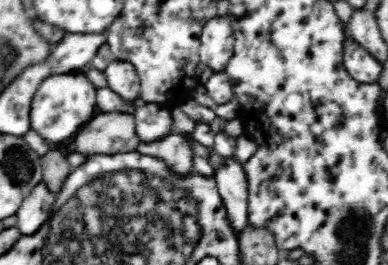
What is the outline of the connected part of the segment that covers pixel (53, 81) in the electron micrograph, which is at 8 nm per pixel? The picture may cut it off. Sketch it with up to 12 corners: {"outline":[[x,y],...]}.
{"outline":[[85,73],[49,76],[30,109],[32,130],[62,142],[94,116]]}

